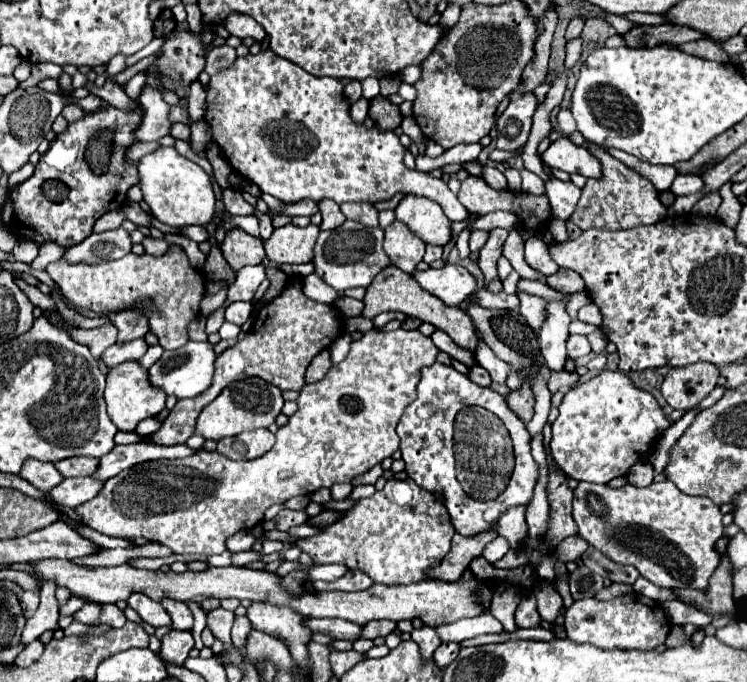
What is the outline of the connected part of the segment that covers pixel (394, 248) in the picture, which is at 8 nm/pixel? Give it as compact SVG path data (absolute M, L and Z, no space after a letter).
M400 221L388 225L384 233L384 251L388 253L392 265L406 273L414 273L416 265L424 257L424 241L412 235L412 231L408 231L408 227Z

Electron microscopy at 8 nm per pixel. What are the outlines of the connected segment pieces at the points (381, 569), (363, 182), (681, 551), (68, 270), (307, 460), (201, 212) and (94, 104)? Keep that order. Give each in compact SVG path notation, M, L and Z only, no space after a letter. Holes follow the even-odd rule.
M390 479L386 481L382 491L376 491L368 499L356 501L356 505L342 513L340 519L324 529L324 533L300 539L296 545L312 557L314 563L326 565L326 563L344 563L348 569L360 569L364 571L374 583L382 585L406 585L416 583L420 579L428 579L426 571L440 565L440 561L450 551L450 541L454 535L454 527L450 523L446 507L428 491L420 489L410 479L398 481Z
M270 49L266 51L260 51L258 55L246 55L246 57L238 57L228 69L216 73L210 77L210 83L208 83L208 91L206 91L206 115L204 115L204 121L210 125L212 129L212 135L214 135L214 141L216 145L222 149L222 155L226 157L226 161L230 163L230 167L246 177L248 181L252 181L254 185L260 187L262 193L268 193L272 197L276 197L278 201L290 205L290 203L298 203L302 199L312 199L312 201L322 201L322 199L332 199L336 201L338 205L342 203L358 203L358 201L370 201L370 203L376 203L376 201L388 201L392 199L396 193L402 193L402 195L422 195L422 197L428 197L432 201L436 201L438 205L444 207L444 213L450 221L464 221L468 217L468 211L464 209L464 205L458 201L458 197L448 189L448 185L440 179L440 177L434 177L432 173L420 173L418 169L408 169L404 167L404 147L400 145L398 137L392 133L392 131L380 131L378 127L364 127L362 123L356 123L352 117L350 117L350 103L346 101L344 97L344 85L342 81L338 79L332 79L332 77L314 77L310 73L306 73L302 67L298 67L296 63L288 61L288 59L282 59L278 55L274 55ZM270 137L286 137L286 159L278 157L276 155L276 149L274 149L274 143Z
M672 481L648 487L612 489L598 483L578 483L572 517L588 545L616 563L634 565L654 585L668 589L708 589L708 579L720 563L714 543L722 537L722 511L706 497L684 495Z
M172 245L172 249L162 257L152 257L148 253L128 253L118 261L106 261L96 265L68 263L66 259L58 259L46 267L46 272L72 305L96 313L120 311L128 303L136 303L146 297L152 299L156 303L156 309L142 311L148 315L150 331L158 337L162 349L178 349L188 341L186 327L198 315L198 305L204 297L204 283L200 271L190 265L182 247L176 245Z
M376 329L368 331L362 335L362 339L358 341L352 341L352 347L350 347L350 353L348 357L338 363L338 365L332 365L330 371L324 375L322 381L318 383L310 383L310 385L304 385L300 389L300 397L298 397L298 411L288 419L288 423L284 427L278 429L278 441L276 445L264 453L262 457L258 459L252 459L252 461L232 461L216 451L196 451L194 455L186 457L186 459L178 459L178 461L166 461L166 465L162 465L160 461L146 461L146 463L140 463L136 467L130 467L130 469L124 469L122 473L118 473L116 477L108 479L104 483L104 489L90 501L82 503L80 507L76 507L76 511L82 515L84 523L100 533L106 533L106 535L112 535L112 537L144 537L146 541L156 541L156 543L162 543L166 547L170 547L174 553L204 553L204 555L216 555L216 553L224 553L226 551L226 537L234 535L236 531L240 529L252 529L256 527L262 519L264 519L264 511L270 507L270 505L280 505L284 501L288 501L290 497L296 497L296 495L312 495L314 491L322 489L322 487L330 487L334 483L350 483L354 477L358 475L364 475L368 469L372 469L374 465L382 463L386 457L392 457L392 453L398 449L398 435L396 435L396 425L402 417L402 411L416 399L416 385L420 381L420 369L426 367L428 363L436 363L436 355L438 355L438 347L432 343L430 337L422 335L420 331L404 331L404 329L398 329L398 331L388 331L388 333L380 333Z
M160 147L158 151L142 157L138 163L138 171L144 201L158 221L174 227L208 225L212 221L216 195L208 173L196 163L182 157L174 147Z
M88 95L88 97L84 97L84 99L80 99L80 101L76 101L76 105L80 105L84 111L96 111L96 109L100 109L100 107L104 107L106 103L102 101L102 99L98 99L96 95Z

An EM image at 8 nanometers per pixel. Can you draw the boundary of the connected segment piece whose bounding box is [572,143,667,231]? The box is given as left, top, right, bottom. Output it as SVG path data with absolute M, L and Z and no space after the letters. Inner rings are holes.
M590 143L588 147L592 151L592 155L596 155L602 163L602 177L600 181L588 181L586 187L582 189L580 201L576 205L576 211L572 215L572 221L580 227L580 229L630 229L634 225L654 225L667 215L667 208L660 203L658 199L658 191L656 187L642 177L640 173L628 169L622 161L614 159L612 155L608 155L602 147ZM648 215L648 221L640 221L642 217ZM584 219L588 221L582 221Z

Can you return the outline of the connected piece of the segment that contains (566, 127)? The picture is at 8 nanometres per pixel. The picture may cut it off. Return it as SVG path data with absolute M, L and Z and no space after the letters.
M560 109L558 113L558 123L560 123L560 129L564 133L564 137L568 137L572 131L576 131L576 123L574 123L574 117L568 109Z

